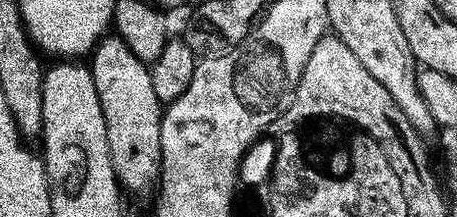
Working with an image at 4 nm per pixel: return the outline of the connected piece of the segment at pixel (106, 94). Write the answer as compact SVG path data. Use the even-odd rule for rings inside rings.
M116 34L106 35L92 53L91 71L95 78L95 90L99 90L99 102L103 102L103 114L107 118L107 138L111 142L113 165L117 178L126 193L145 196L158 187L161 179L163 138L161 117L163 105L155 94L155 82L150 65L144 64L131 52L131 46Z

